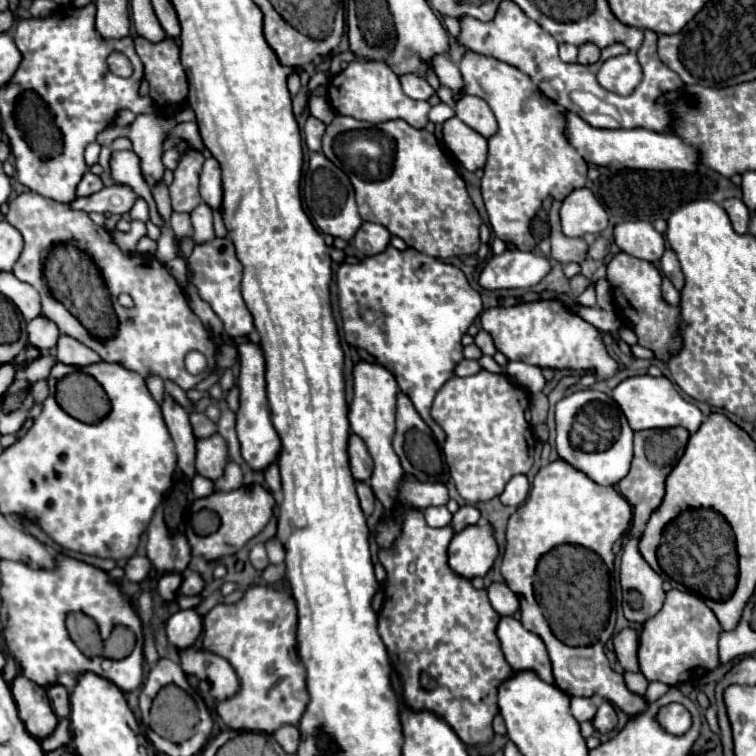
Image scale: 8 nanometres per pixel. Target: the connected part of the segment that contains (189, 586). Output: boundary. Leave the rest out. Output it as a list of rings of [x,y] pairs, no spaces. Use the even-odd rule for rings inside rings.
[[[191,572],[191,574],[187,574],[187,576],[183,578],[181,594],[183,594],[183,596],[197,596],[197,594],[201,594],[203,584],[205,584],[203,578],[201,578],[197,572]]]

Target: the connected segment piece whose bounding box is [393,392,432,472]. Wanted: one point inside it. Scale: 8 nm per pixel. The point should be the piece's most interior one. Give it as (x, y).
(407, 417)

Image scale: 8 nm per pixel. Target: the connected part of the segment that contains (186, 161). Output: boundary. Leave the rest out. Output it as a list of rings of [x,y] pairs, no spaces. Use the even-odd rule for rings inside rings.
[[[193,148],[181,154],[173,184],[169,186],[171,204],[175,212],[191,212],[201,202],[197,186],[199,186],[199,174],[201,174],[203,160],[205,160],[203,154]]]

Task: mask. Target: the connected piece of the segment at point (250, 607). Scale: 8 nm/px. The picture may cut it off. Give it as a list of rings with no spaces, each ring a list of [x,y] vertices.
[[[253,586],[235,604],[217,604],[203,618],[203,648],[225,658],[241,680],[241,690],[231,700],[219,702],[221,720],[233,730],[261,730],[271,734],[285,722],[297,724],[307,702],[305,666],[297,654],[297,606],[281,590]]]

